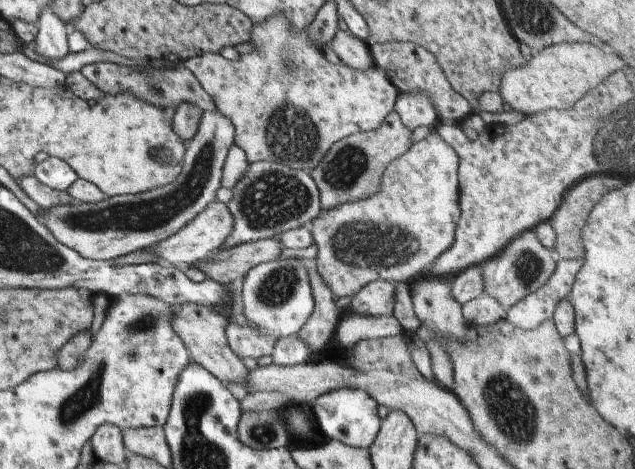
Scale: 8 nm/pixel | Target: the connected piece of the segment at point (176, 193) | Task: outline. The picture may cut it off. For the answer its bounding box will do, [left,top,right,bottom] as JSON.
[39,111,234,260]

